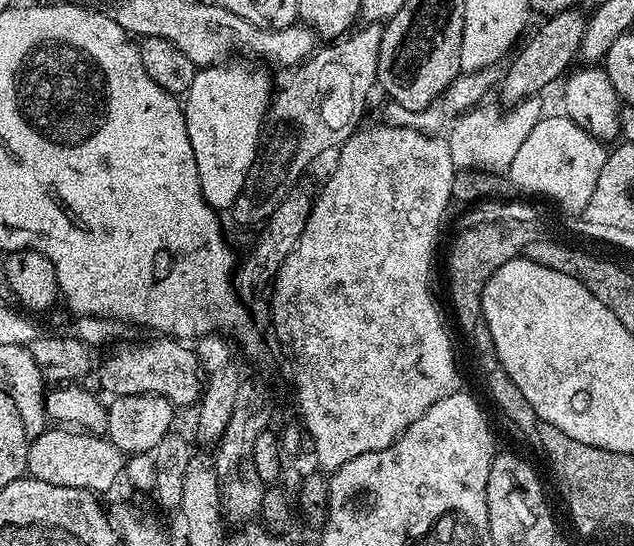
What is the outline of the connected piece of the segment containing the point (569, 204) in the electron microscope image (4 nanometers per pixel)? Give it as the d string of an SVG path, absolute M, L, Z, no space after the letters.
M564 113L547 114L528 133L524 145L520 145L516 157L512 160L508 178L522 191L530 195L543 195L551 199L562 211L570 215L581 216L588 201L592 201L592 192L596 190L596 181L600 178L600 169L604 169L608 151L603 140L592 137L580 125L576 125Z

